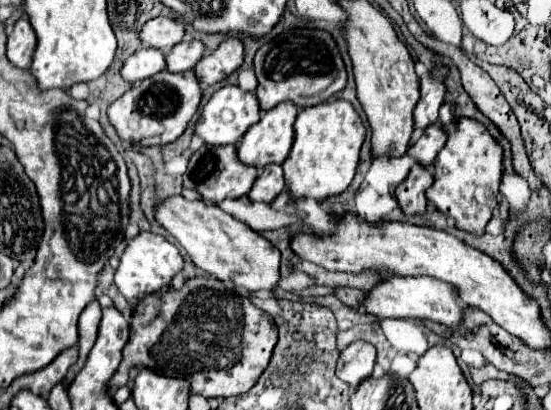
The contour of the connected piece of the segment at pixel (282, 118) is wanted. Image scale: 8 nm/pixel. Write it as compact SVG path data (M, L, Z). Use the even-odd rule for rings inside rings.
M285 101L277 105L277 109L265 111L259 123L255 123L241 139L239 159L253 167L283 163L293 147L295 117L297 107L293 101Z

